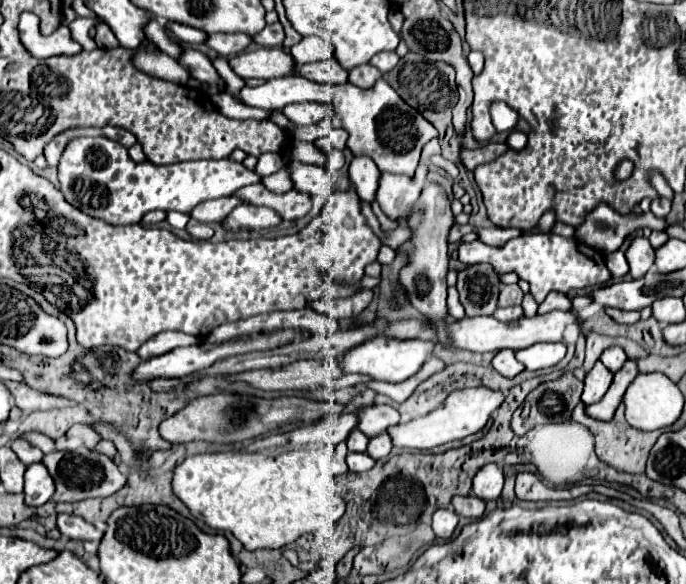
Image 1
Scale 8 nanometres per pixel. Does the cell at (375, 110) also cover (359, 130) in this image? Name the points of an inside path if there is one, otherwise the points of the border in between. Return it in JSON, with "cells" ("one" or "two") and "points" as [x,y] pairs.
{"cells":"one","points":[[357,115]]}

